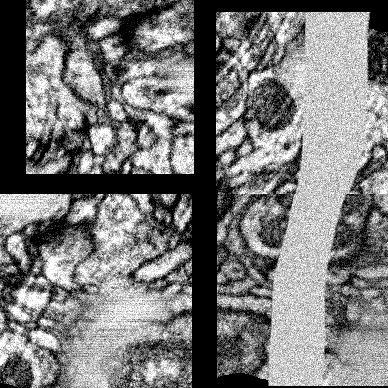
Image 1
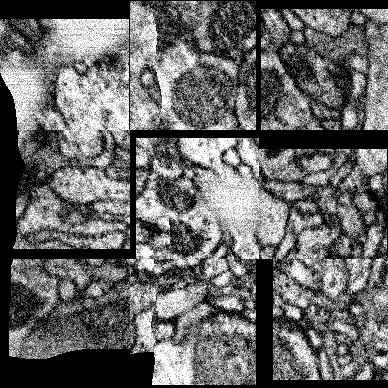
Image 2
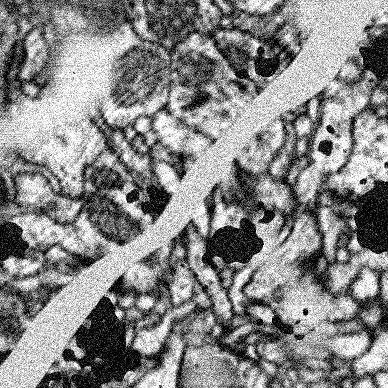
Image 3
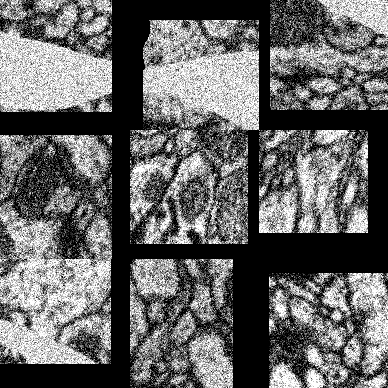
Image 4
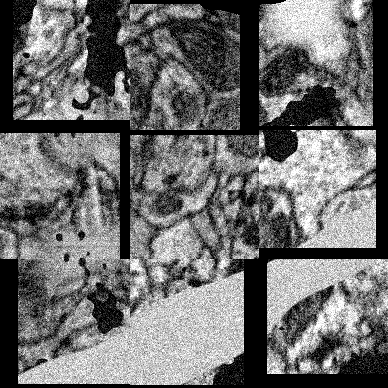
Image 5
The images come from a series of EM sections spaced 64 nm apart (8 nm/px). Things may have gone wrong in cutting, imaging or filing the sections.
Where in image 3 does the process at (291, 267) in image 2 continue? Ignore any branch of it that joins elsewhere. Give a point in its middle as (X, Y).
(261, 312)

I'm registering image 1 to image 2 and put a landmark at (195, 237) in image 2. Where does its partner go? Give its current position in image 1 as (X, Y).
(267, 231)

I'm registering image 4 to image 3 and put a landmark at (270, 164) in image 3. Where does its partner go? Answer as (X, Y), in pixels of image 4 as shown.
(2, 14)

